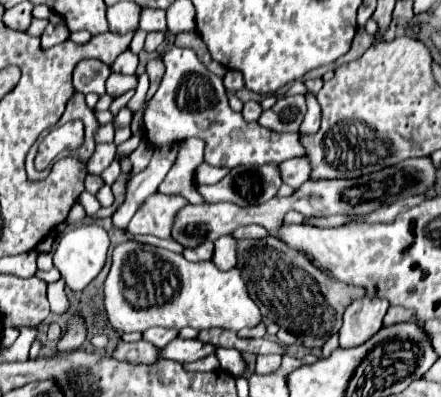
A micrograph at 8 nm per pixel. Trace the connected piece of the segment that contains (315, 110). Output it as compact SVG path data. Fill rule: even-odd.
M308 94L306 102L308 102L308 112L306 112L306 118L304 118L298 134L316 134L320 128L320 104L316 102L314 94Z

